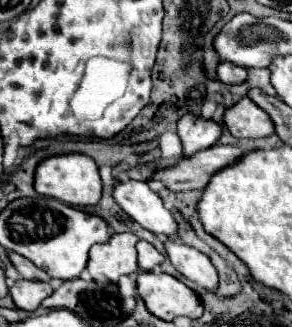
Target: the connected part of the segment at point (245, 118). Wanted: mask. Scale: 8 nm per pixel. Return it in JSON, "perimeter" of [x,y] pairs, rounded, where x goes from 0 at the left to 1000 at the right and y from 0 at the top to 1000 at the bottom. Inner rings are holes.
{"perimeter":[[[846,294],[777,330],[764,373],[805,422],[901,422],[935,410],[935,373]]]}

